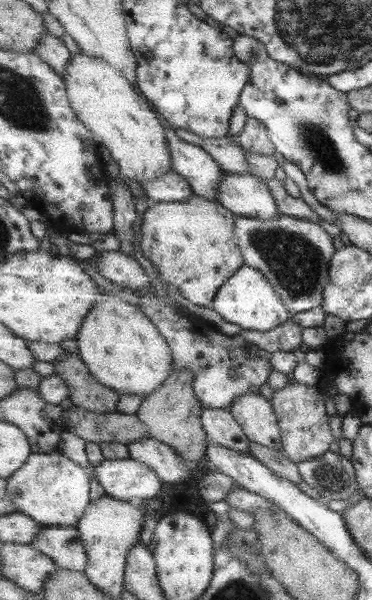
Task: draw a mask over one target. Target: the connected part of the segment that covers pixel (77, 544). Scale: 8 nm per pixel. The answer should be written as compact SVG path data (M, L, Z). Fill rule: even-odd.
M42 525L30 545L52 557L59 568L85 572L88 566L86 547L77 527Z

